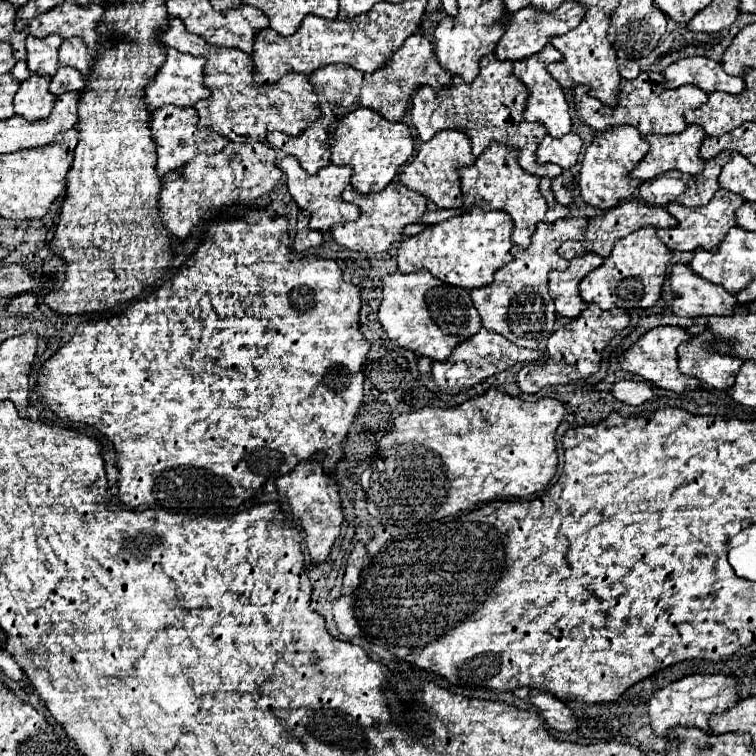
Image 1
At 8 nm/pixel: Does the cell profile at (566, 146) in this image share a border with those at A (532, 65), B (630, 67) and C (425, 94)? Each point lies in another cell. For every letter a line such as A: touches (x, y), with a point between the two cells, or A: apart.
A: touches (558, 137)
B: apart
C: touches (545, 163)

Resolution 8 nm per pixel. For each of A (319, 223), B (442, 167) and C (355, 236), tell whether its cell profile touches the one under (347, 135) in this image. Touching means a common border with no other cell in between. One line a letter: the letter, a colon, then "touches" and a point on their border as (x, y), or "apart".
A: touches (349, 167)
B: touches (399, 169)
C: touches (370, 192)

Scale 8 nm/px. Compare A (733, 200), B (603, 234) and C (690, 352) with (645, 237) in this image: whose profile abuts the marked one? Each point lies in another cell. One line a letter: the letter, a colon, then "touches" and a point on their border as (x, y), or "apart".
A: touches (661, 240)
B: touches (628, 234)
C: apart

